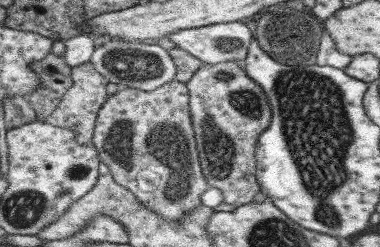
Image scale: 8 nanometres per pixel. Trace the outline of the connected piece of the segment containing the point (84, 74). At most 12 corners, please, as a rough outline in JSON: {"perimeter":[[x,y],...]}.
{"perimeter":[[89,61],[43,122],[89,146],[108,81]]}

